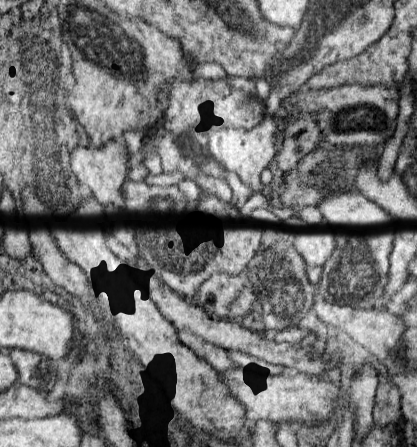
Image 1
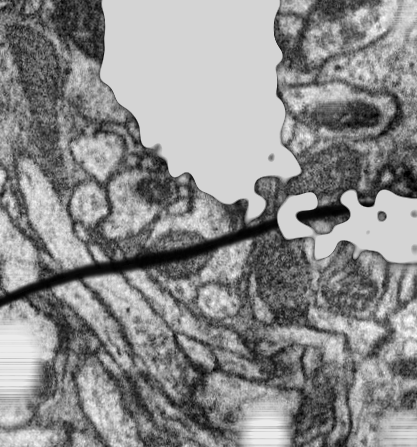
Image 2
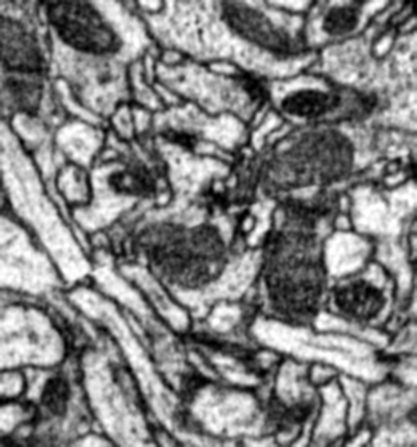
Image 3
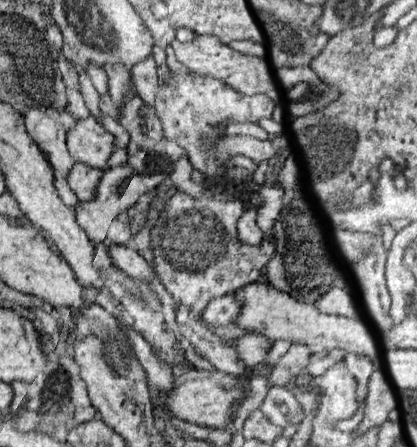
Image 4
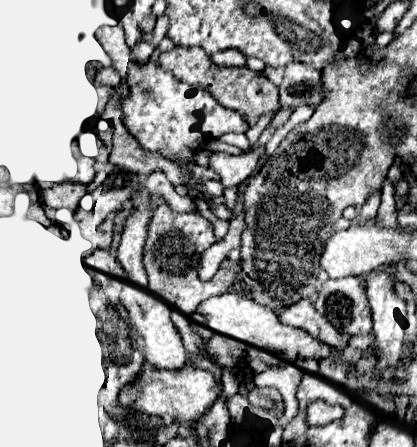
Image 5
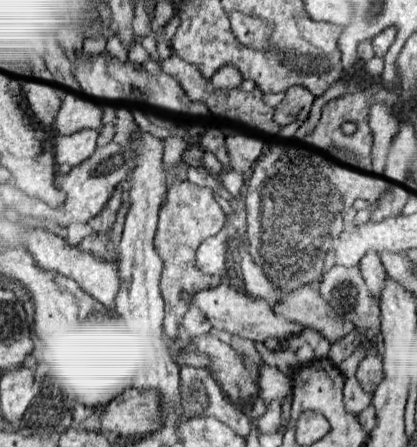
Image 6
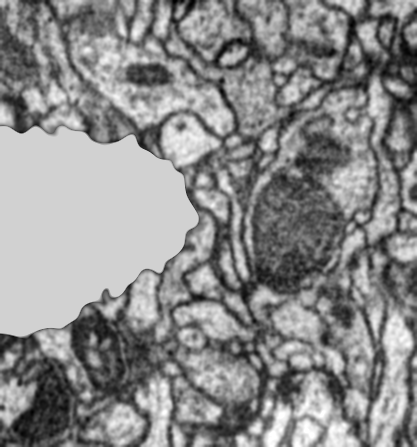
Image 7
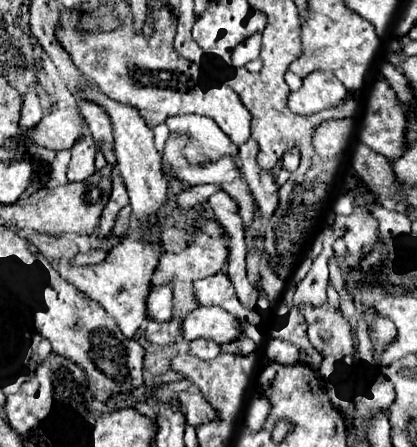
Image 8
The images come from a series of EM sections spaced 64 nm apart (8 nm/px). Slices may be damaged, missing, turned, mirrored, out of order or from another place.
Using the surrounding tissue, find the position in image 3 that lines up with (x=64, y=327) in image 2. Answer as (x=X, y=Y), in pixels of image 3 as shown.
(x=78, y=335)

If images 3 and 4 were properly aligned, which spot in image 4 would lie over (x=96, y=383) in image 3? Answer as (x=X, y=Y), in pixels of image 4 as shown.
(x=97, y=373)

